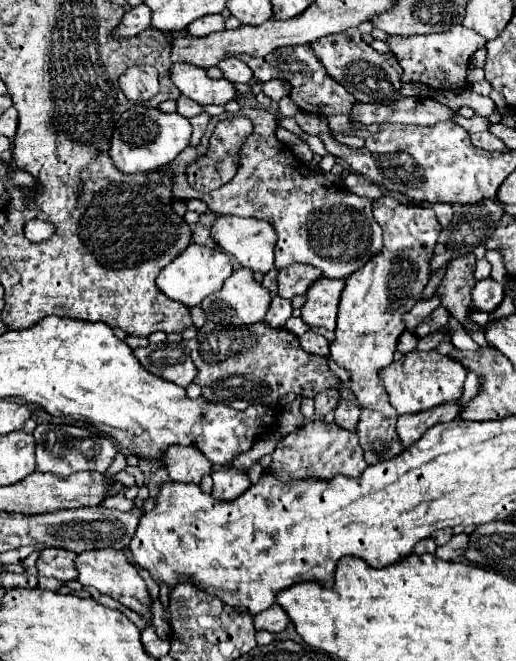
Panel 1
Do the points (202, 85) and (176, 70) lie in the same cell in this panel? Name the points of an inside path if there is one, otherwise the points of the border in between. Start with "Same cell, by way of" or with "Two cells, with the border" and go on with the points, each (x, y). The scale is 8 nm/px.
Same cell, by way of (192, 73)

